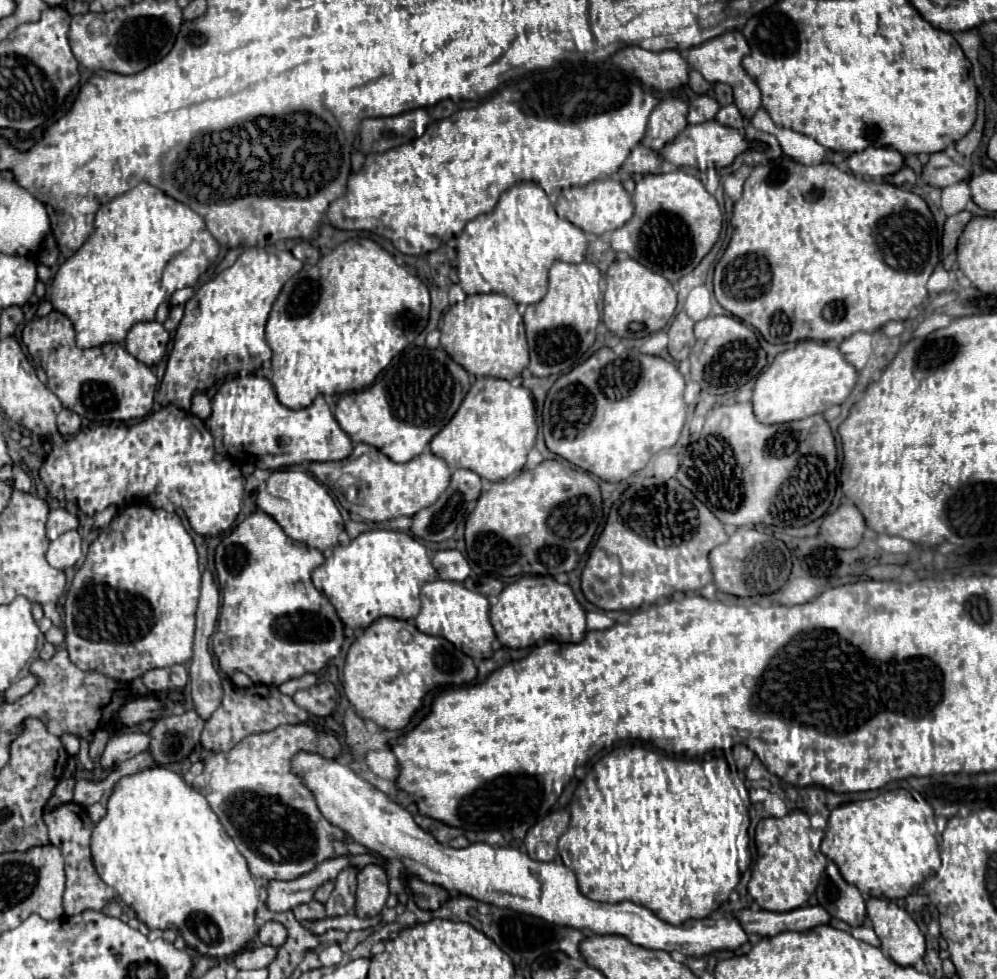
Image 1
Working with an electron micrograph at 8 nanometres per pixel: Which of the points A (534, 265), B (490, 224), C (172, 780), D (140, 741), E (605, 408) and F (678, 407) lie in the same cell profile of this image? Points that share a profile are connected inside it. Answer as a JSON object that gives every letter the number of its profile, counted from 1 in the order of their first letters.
{"A":1,"B":1,"C":2,"D":3,"E":4,"F":4}

